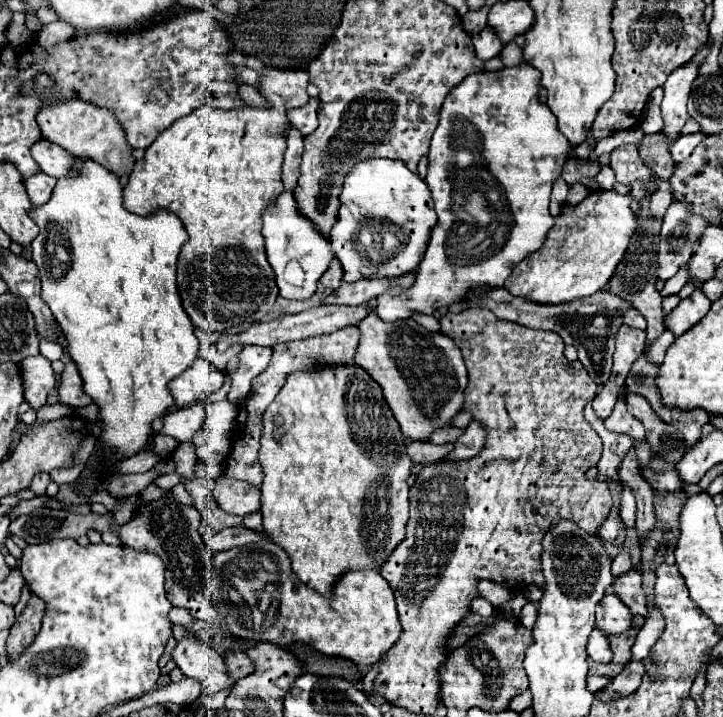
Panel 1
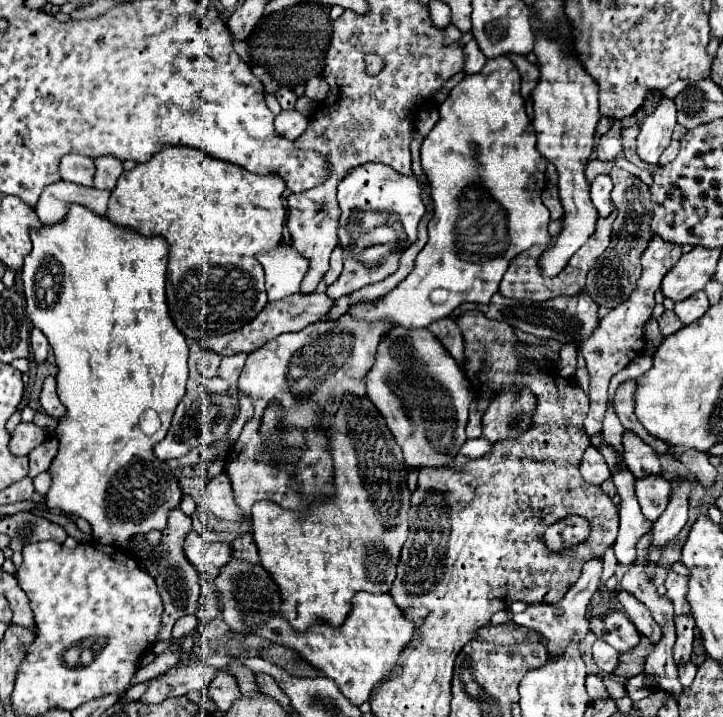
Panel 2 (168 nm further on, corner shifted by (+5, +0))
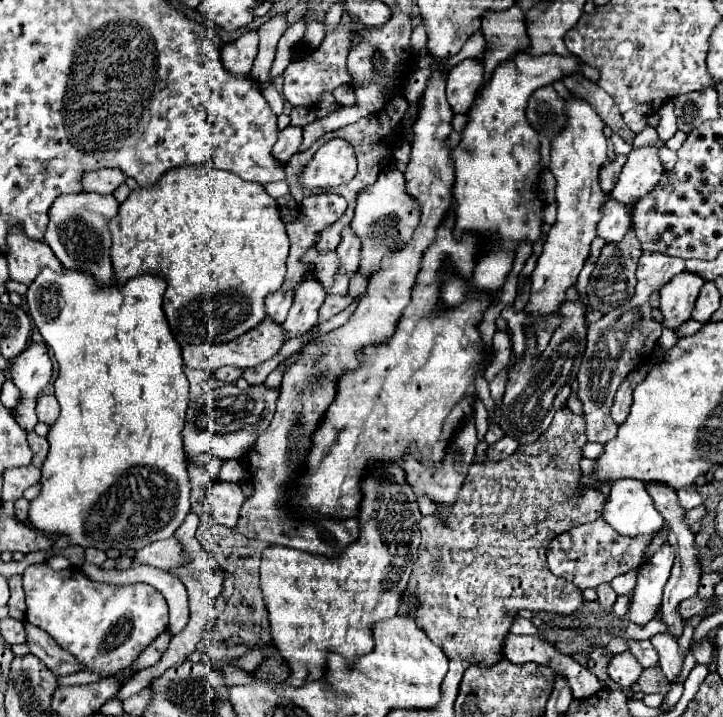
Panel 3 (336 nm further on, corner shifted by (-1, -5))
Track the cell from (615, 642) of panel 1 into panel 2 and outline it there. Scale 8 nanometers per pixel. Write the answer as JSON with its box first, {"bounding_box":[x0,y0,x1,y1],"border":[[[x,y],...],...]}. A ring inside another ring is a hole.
{"bounding_box":[614,637,652,679],"border":[[[642,637],[638,647],[620,655],[620,665],[616,667],[614,675],[620,679],[630,679],[644,673],[644,661],[650,651],[652,651],[652,643],[648,641],[648,637]]]}

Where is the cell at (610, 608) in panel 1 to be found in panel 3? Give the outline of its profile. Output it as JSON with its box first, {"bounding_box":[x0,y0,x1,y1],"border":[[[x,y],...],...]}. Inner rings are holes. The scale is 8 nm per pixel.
{"bounding_box":[628,640,658,666],"border":[[[628,640],[628,650],[634,654],[634,658],[644,666],[658,666],[658,654],[652,648],[650,640]]]}

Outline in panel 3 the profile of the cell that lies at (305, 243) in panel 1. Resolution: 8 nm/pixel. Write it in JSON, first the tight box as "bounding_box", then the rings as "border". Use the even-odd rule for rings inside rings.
{"bounding_box":[266,290,294,322],"border":[[[282,290],[272,292],[270,296],[266,296],[266,318],[284,322],[292,302],[294,302],[294,290],[290,290],[290,292],[282,292]]]}

